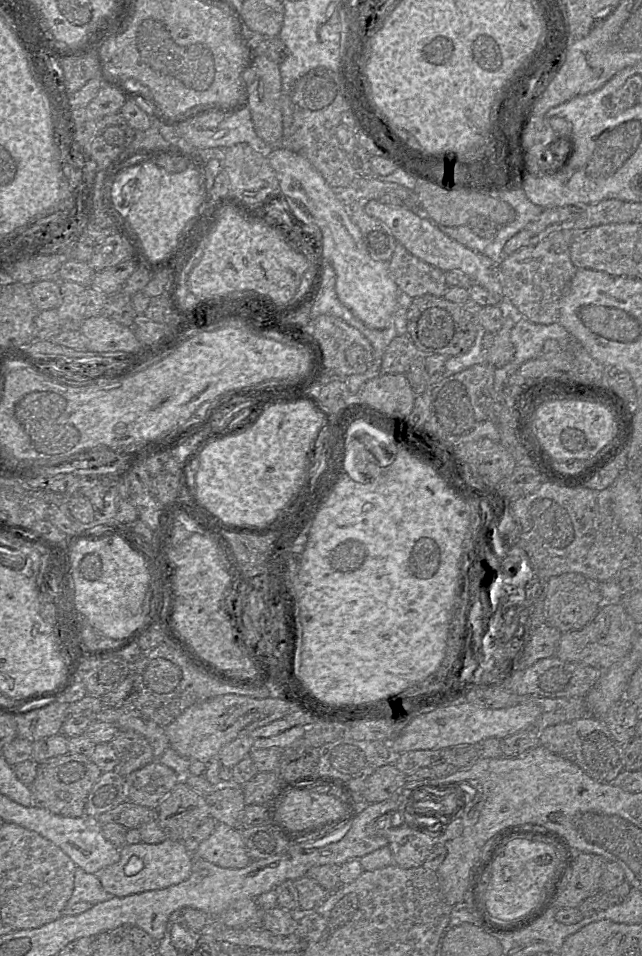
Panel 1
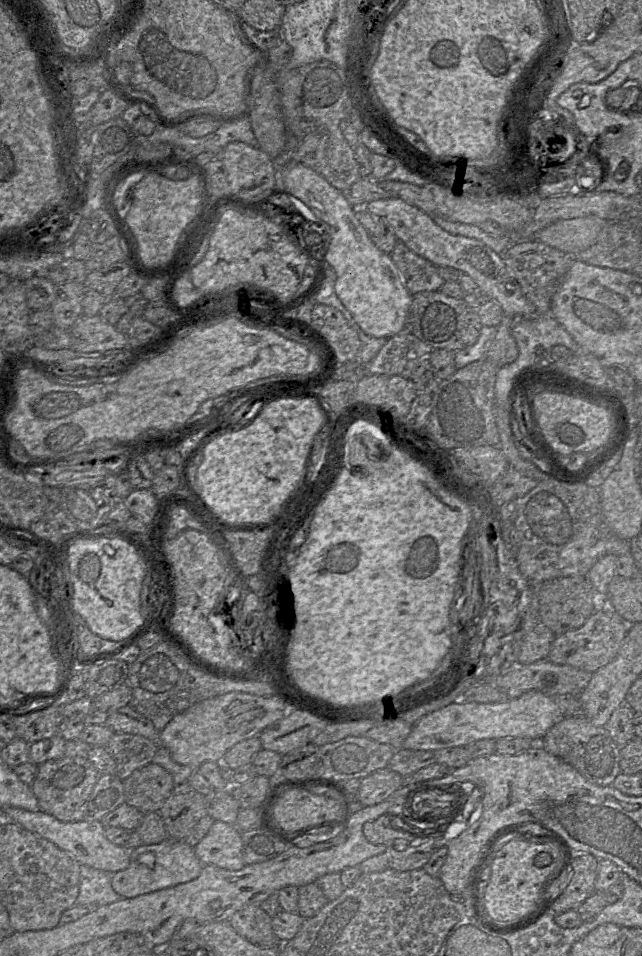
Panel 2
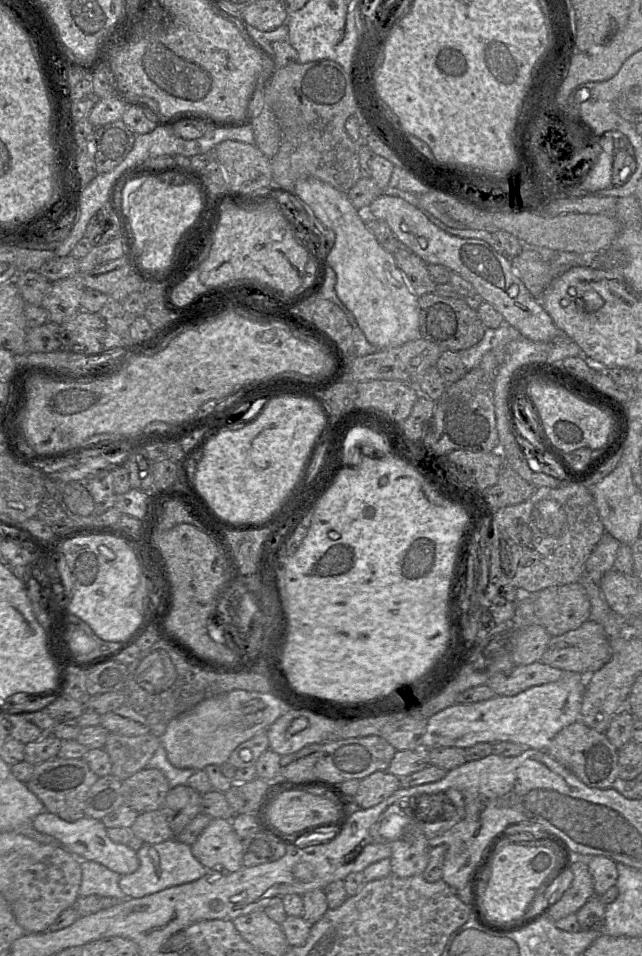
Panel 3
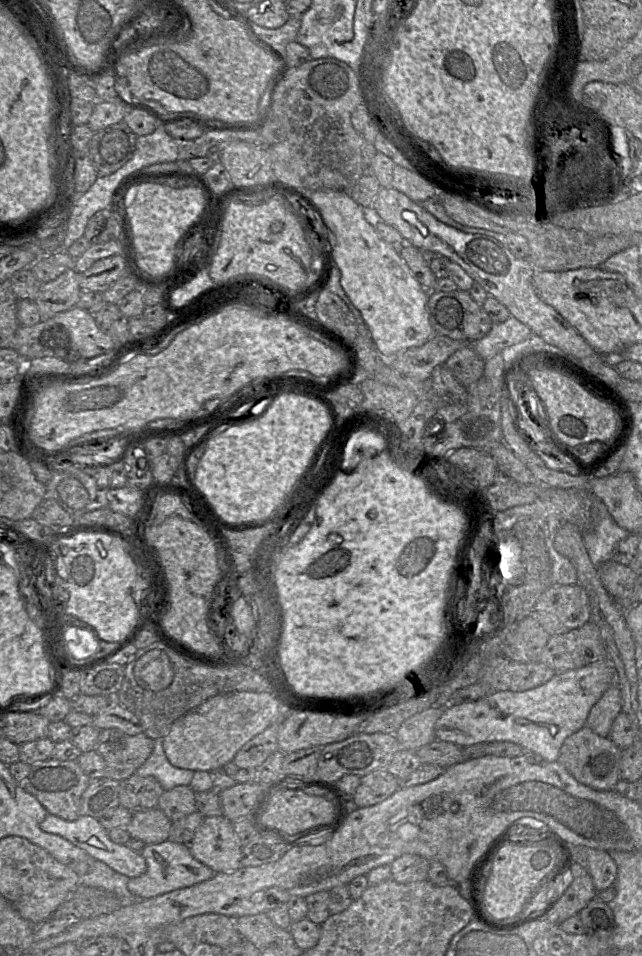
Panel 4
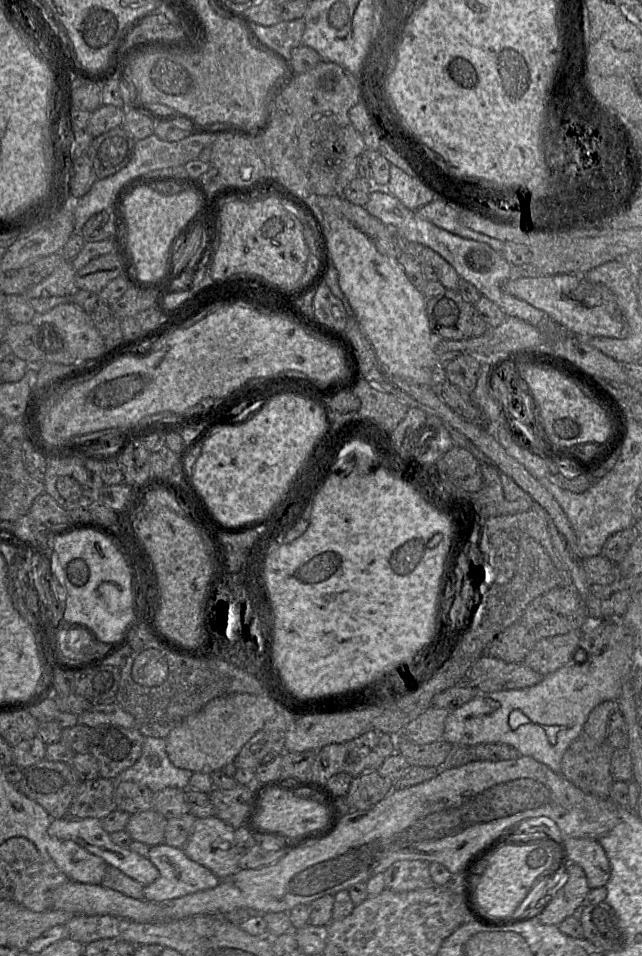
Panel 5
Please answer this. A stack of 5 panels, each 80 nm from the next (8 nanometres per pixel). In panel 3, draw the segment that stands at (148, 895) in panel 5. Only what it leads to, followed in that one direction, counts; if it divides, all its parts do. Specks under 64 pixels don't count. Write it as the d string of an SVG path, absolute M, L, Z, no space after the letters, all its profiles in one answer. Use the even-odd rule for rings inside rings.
M175 837L157 844L144 844L137 852L139 868L127 875L121 876L119 880L120 889L130 898L141 898L157 893L166 888L193 882L203 877L208 869L205 868L192 854L191 845L187 845Z

